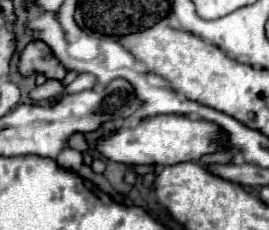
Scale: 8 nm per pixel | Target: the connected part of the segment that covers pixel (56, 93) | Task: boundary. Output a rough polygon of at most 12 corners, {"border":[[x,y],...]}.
{"border":[[47,79],[31,91],[35,101],[57,99],[65,91],[63,81]]}

